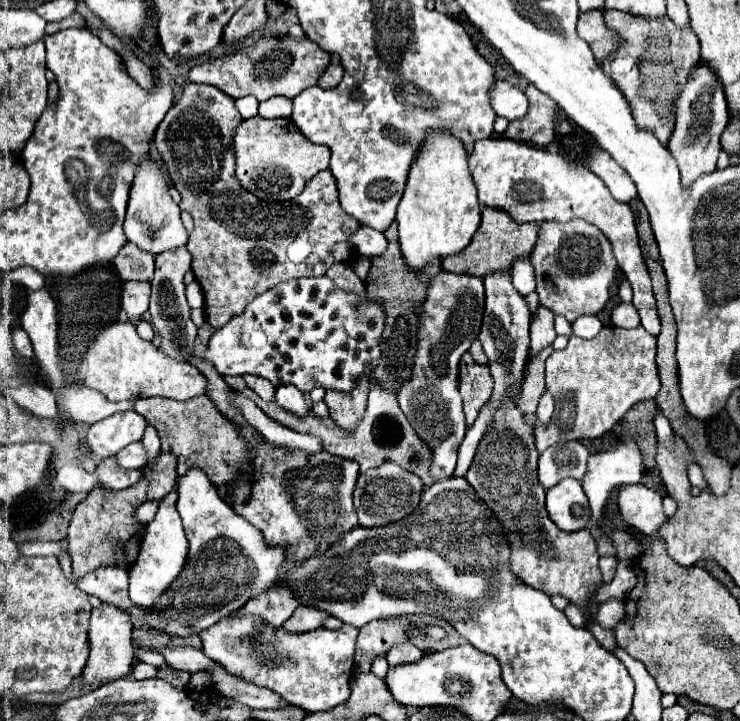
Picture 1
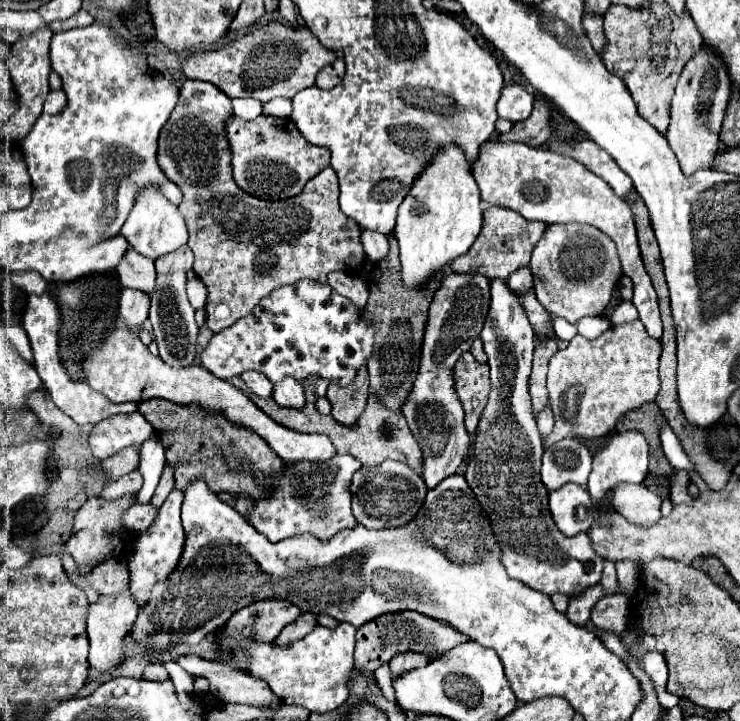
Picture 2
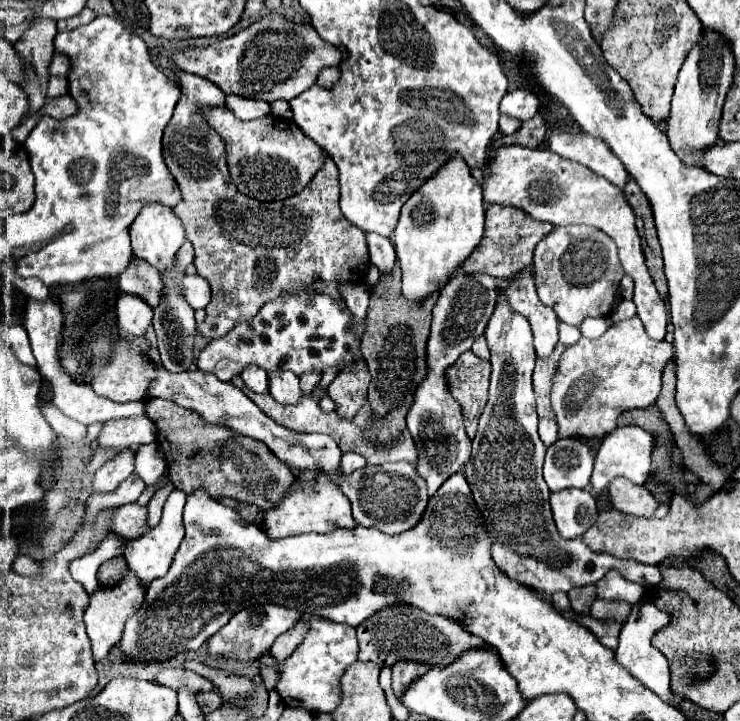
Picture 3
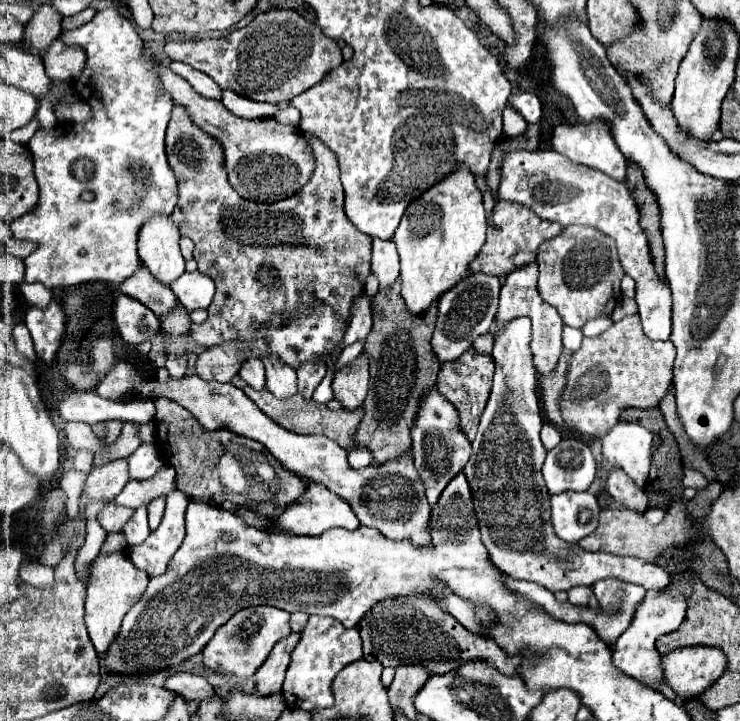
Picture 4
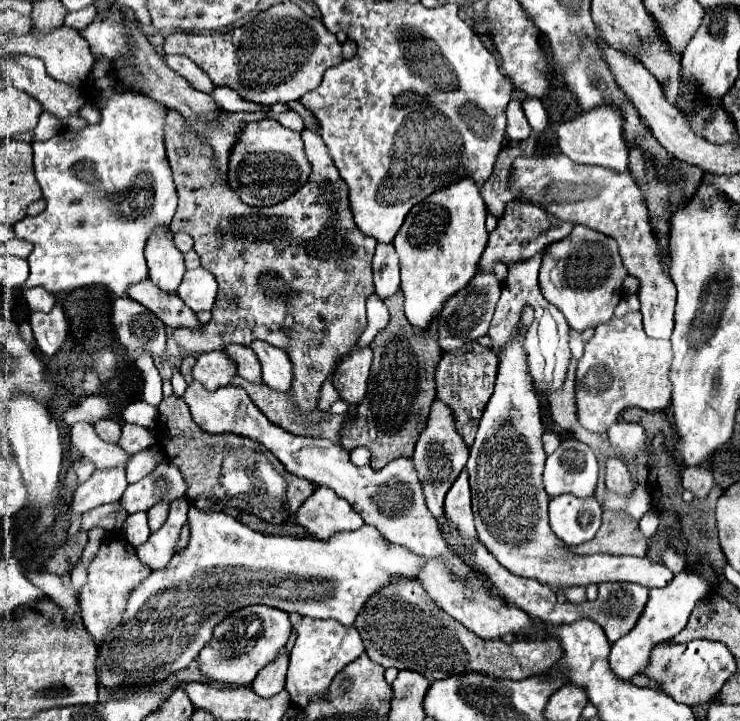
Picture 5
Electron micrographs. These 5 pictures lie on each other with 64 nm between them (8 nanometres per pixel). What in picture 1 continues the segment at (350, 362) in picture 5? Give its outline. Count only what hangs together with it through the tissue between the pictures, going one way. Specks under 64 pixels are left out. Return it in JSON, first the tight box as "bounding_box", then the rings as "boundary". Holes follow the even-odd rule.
{"bounding_box":[326,376,370,430],"boundary":[[[360,376],[356,388],[350,392],[326,392],[326,404],[330,408],[330,418],[340,424],[340,428],[344,430],[354,430],[358,426],[358,422],[364,416],[366,410],[366,398],[368,398],[368,386],[370,386],[370,378],[368,376]]]}

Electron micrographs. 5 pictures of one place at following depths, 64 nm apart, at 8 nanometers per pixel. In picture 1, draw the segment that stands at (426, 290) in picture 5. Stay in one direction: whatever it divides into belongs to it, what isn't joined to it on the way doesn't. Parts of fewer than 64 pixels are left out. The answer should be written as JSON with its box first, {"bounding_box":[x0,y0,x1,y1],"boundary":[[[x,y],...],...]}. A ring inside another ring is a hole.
{"bounding_box":[396,134,482,272],"boundary":[[[430,134],[410,168],[408,184],[396,214],[400,250],[408,270],[418,272],[434,258],[462,252],[480,226],[480,214],[482,208],[468,170],[464,146],[450,134]]]}

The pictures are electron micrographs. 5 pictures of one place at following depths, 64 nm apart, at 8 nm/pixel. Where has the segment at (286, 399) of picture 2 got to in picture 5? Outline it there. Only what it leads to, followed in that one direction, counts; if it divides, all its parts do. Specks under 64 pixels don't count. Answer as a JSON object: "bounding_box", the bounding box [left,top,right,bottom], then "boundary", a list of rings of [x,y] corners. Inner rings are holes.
{"bounding_box":[250,340,292,392],"boundary":[[[254,340],[250,346],[262,366],[262,380],[278,392],[288,392],[292,384],[292,364],[286,352],[264,344],[262,340]]]}

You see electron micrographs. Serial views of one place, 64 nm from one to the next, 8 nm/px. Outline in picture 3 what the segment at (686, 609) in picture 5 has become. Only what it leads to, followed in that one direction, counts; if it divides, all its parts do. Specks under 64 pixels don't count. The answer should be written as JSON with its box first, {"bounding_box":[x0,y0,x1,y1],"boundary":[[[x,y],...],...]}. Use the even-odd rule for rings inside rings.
{"bounding_box":[616,598,672,702],"boundary":[[[650,598],[640,600],[638,604],[632,606],[632,612],[620,632],[620,644],[616,648],[616,662],[620,666],[624,666],[638,682],[642,682],[646,688],[650,688],[654,694],[658,694],[664,702],[672,702],[672,690],[670,690],[670,668],[668,668],[668,660],[666,656],[656,650],[650,642],[652,636],[666,628],[672,622],[672,614],[668,610],[658,608]]]}

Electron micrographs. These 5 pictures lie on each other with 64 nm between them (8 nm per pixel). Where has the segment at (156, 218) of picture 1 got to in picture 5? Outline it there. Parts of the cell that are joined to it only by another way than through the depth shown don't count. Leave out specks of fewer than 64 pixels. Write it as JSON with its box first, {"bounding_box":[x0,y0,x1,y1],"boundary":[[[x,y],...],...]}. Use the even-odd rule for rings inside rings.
{"bounding_box":[144,228,186,294],"boundary":[[[166,228],[154,230],[148,238],[144,254],[150,268],[150,280],[162,292],[176,294],[186,268],[182,254],[174,246],[174,234]]]}

